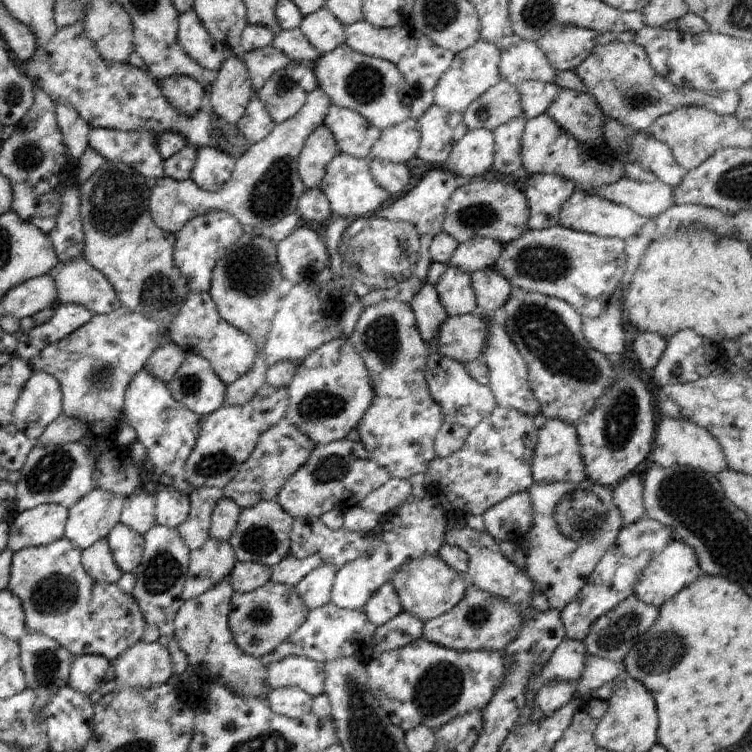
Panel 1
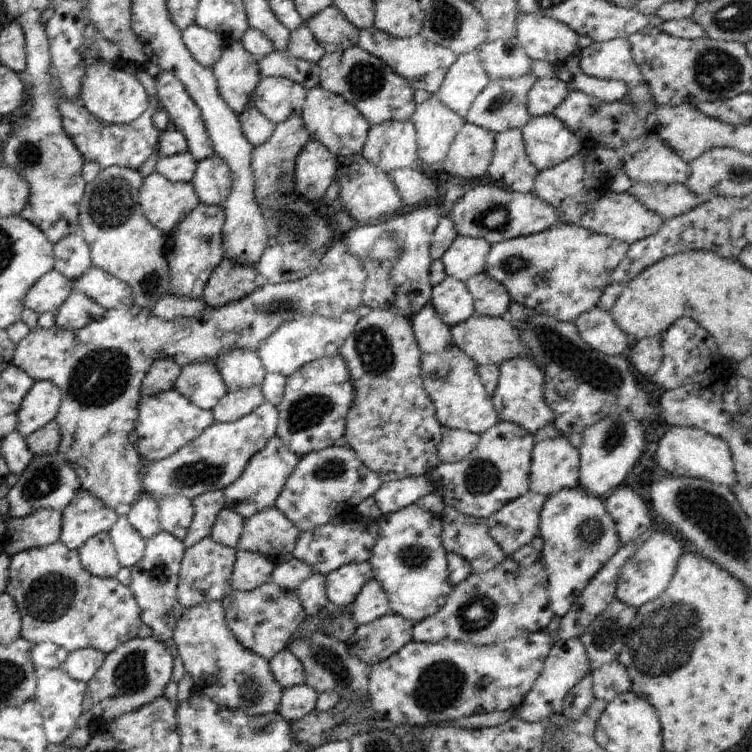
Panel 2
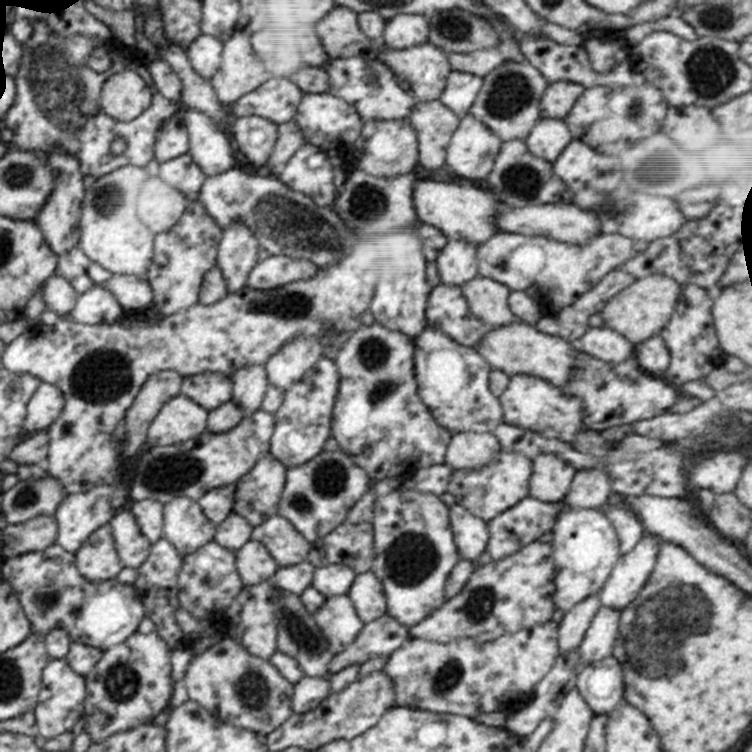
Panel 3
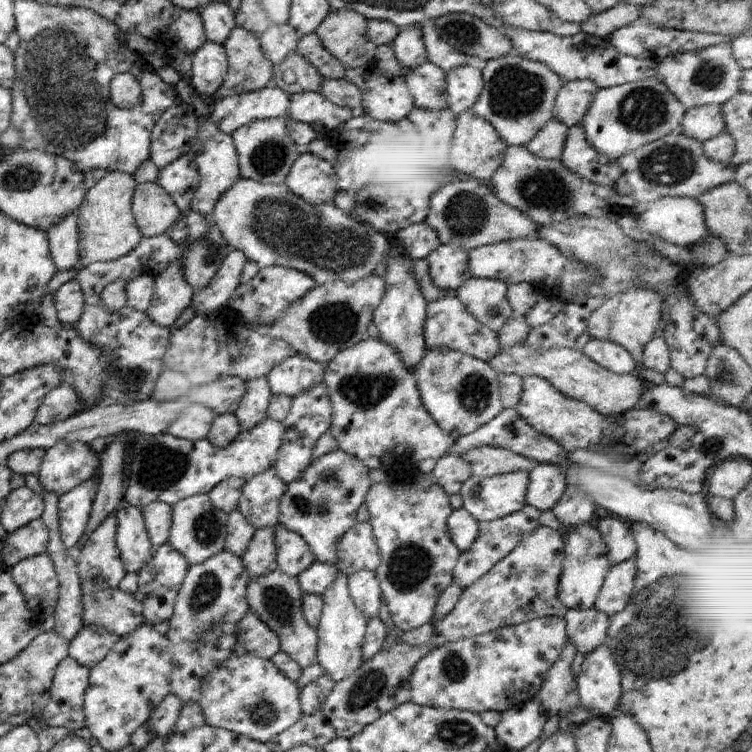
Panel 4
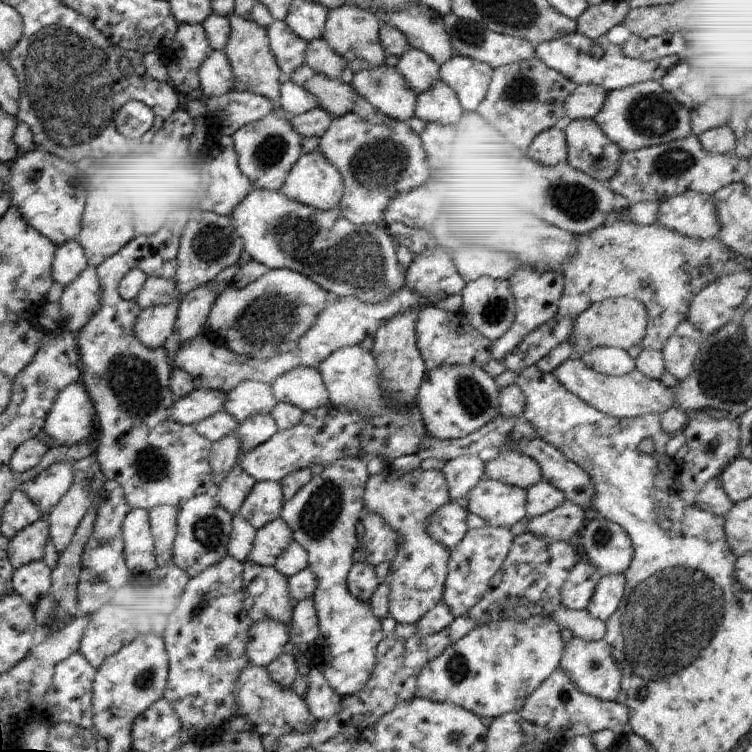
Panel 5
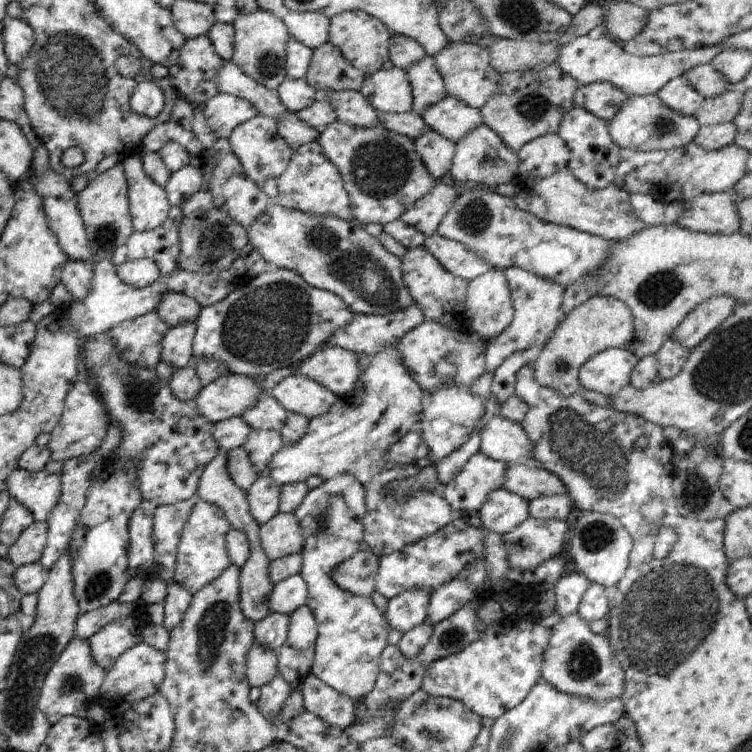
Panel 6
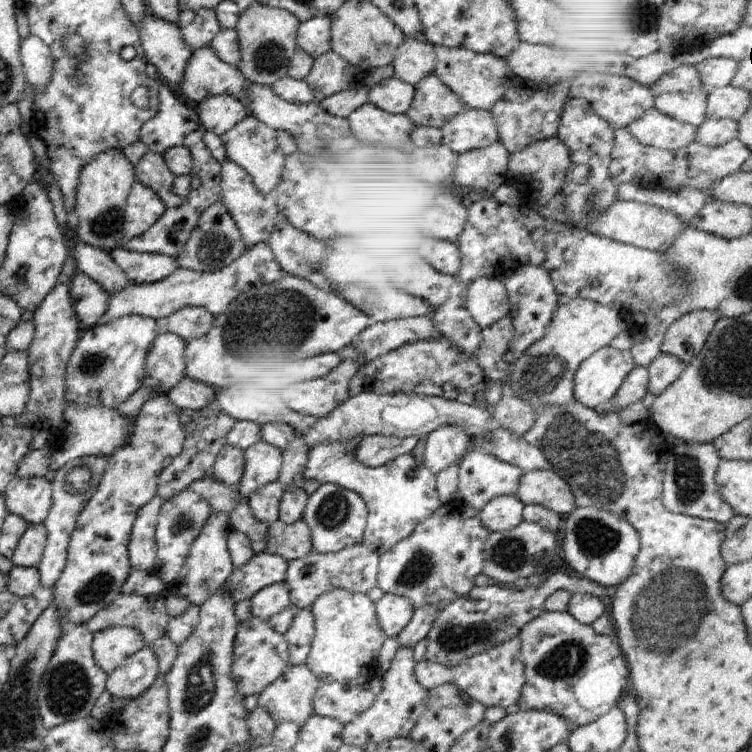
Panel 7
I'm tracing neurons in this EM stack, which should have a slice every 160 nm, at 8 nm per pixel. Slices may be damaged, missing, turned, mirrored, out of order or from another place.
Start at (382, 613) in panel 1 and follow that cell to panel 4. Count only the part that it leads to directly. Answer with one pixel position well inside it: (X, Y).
(365, 589)

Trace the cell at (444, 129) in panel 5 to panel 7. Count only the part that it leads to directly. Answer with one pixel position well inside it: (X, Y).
(433, 166)

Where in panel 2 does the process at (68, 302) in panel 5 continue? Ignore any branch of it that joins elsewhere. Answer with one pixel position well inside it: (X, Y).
(50, 293)

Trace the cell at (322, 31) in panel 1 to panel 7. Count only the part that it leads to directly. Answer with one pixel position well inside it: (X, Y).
(362, 34)

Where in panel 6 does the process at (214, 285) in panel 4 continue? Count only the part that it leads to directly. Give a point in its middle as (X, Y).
(176, 350)

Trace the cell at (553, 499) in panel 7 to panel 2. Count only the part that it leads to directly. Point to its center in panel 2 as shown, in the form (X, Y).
(456, 445)

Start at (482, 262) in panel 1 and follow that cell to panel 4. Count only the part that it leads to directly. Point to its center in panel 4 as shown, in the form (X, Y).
(449, 266)

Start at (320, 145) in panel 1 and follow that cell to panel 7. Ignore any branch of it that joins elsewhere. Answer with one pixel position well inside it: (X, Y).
(321, 197)

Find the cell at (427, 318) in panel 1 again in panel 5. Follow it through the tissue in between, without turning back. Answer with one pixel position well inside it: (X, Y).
(454, 402)

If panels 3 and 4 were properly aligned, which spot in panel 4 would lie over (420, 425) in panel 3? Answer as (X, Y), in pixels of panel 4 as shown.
(420, 425)

